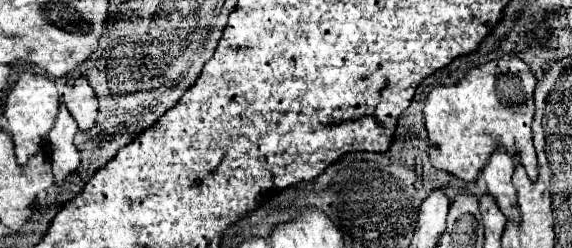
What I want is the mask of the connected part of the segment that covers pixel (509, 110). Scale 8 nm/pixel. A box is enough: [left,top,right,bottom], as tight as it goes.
[424,54,538,182]

